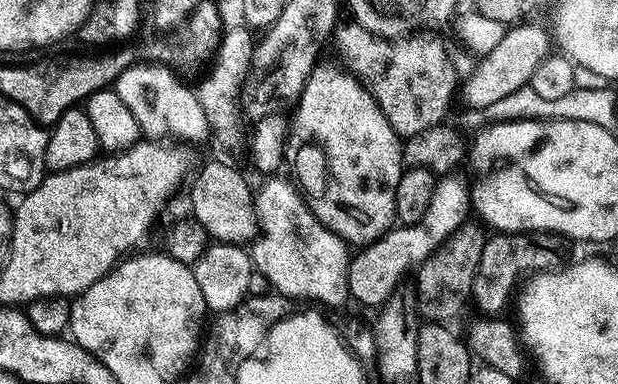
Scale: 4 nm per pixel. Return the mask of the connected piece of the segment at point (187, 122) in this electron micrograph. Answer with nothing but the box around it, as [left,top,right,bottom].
[112,63,211,143]

